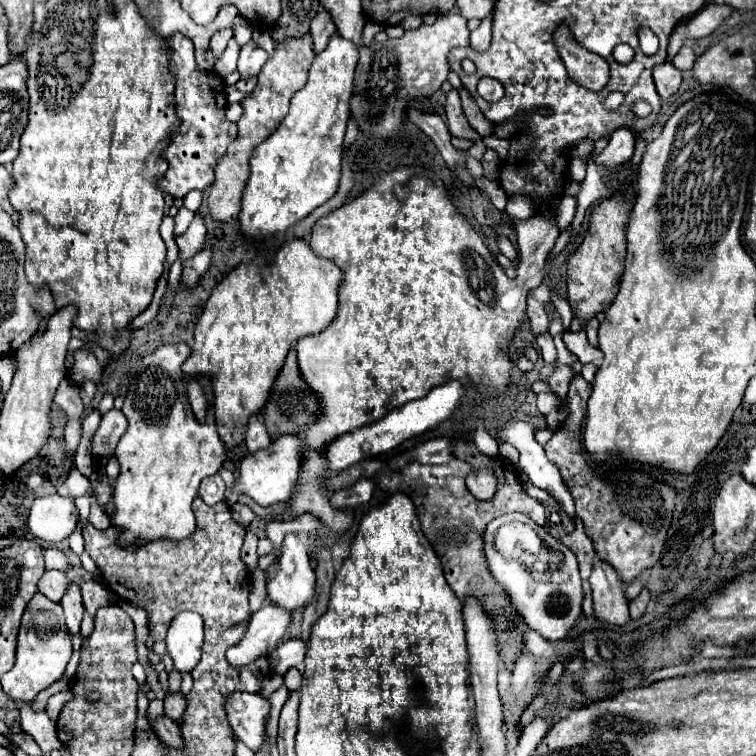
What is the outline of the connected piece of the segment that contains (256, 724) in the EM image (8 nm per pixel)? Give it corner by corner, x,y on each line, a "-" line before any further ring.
236,691
226,701
226,713
236,737
252,751
260,751
264,743
264,721
270,713
268,699

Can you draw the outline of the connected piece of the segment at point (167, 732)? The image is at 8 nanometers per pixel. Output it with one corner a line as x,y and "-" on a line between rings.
160,717
160,719
150,721
150,725
152,725
154,733
156,733
160,739
164,739
164,743
166,743
168,747
174,747
174,749
182,749
182,747
184,747
184,741
182,741
182,737
180,737
180,727
178,727
178,723
170,721
168,717

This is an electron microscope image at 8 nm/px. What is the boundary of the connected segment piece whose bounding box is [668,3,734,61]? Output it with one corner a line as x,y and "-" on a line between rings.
716,3
716,5
708,5
704,7
700,13
696,13
690,21
680,23
674,33
670,35
670,43
668,43
668,61
674,59
674,55
682,49
686,39
702,39
712,35
722,21
726,21
732,15
732,7
724,5
724,3

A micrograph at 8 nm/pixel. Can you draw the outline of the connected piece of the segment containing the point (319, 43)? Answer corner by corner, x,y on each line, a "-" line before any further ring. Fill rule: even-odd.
320,9
320,13
312,19
312,25
310,25
310,35
314,41
314,53
324,51
334,33
336,33
336,25
334,25
332,17
328,15
328,11

